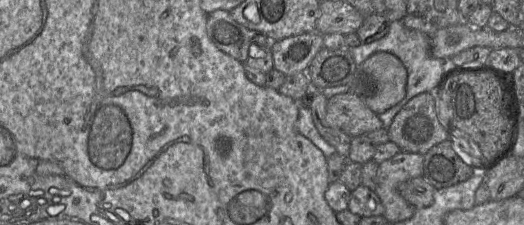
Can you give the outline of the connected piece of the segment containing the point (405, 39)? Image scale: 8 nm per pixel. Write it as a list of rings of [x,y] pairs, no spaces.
[[[396,20],[390,23],[389,32],[381,39],[369,44],[360,44],[353,48],[347,48],[352,54],[355,63],[359,66],[370,56],[378,52],[388,52],[398,57],[407,70],[407,84],[405,97],[395,106],[384,113],[378,115],[383,123],[383,128],[388,129],[396,114],[410,101],[414,96],[424,92],[439,90],[444,79],[451,69],[459,63],[450,63],[450,59],[436,58],[431,52],[430,35],[408,28],[403,20]]]

